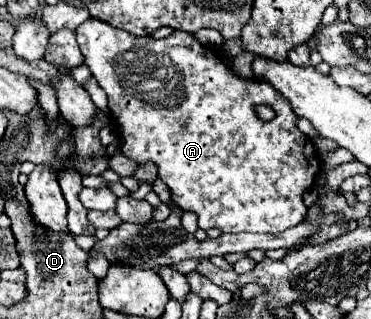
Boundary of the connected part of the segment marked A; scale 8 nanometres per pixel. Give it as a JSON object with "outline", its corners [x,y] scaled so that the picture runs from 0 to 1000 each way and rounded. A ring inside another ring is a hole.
{"outline":[[[235,60],[208,85],[208,129],[229,204],[288,292],[299,361],[321,398],[326,480],[375,517],[396,505],[418,511],[429,561],[461,592],[466,636],[488,661],[520,661],[536,718],[585,712],[601,730],[671,724],[747,737],[822,687],[817,605],[865,542],[865,492],[827,423],[801,404],[801,361],[779,342],[779,317],[747,304],[725,266],[633,241],[574,154],[547,147],[499,97],[472,97],[450,122],[412,122]],[[687,329],[730,335],[741,373],[704,379],[682,348]]]}

